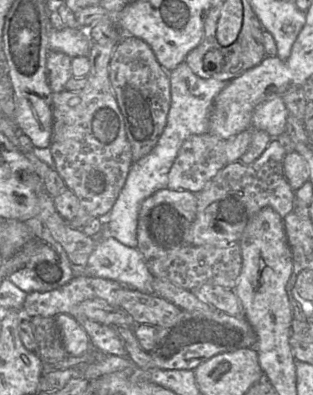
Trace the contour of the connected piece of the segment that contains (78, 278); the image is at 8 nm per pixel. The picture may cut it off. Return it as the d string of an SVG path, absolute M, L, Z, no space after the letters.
M76 275L69 283L54 290L27 293L23 310L27 318L69 314L73 307L88 299L103 299L114 305L114 291L124 287L116 281L89 275Z

